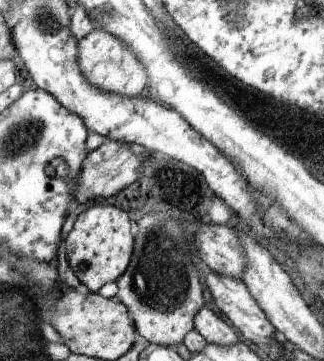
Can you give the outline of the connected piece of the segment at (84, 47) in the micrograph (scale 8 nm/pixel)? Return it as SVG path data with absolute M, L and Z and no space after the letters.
M94 28L79 41L80 70L100 90L134 98L146 93L148 73L134 51L116 35L103 28Z

